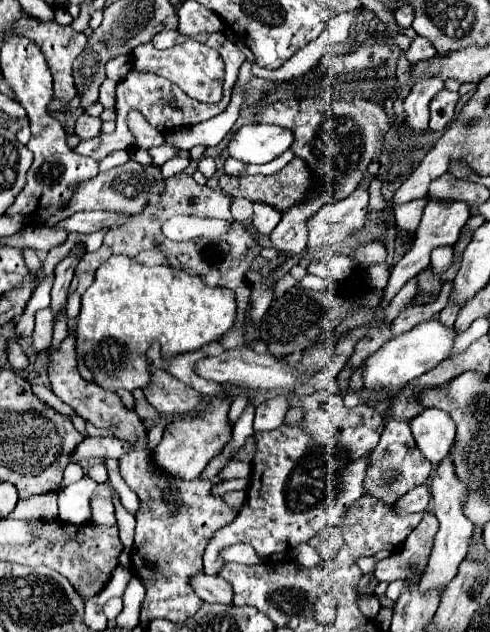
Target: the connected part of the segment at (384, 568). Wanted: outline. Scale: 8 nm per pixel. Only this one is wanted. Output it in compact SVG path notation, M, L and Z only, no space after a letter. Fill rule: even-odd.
M425 512L423 520L409 534L403 548L397 554L377 562L375 578L381 582L383 580L395 582L395 580L405 580L407 576L413 574L413 570L415 572L423 570L429 562L429 556L431 556L435 532L437 532L437 520L433 516L433 512Z

